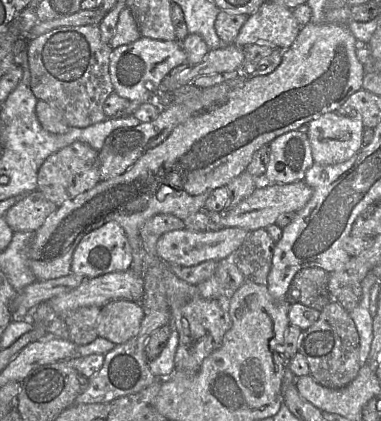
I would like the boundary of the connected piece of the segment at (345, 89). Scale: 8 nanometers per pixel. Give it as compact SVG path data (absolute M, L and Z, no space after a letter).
M312 22L301 26L292 45L282 52L280 65L271 73L253 76L219 107L201 112L178 125L158 146L146 151L123 174L100 181L90 190L60 205L34 232L28 253L28 265L37 281L56 279L70 274L73 252L90 231L109 221L118 222L124 229L133 251L132 269L143 275L147 267L140 230L157 214L172 214L185 220L204 210L210 194L247 170L254 154L268 146L275 138L298 130L323 114L336 112L347 98L362 89L364 65L356 56L357 39L344 24Z

